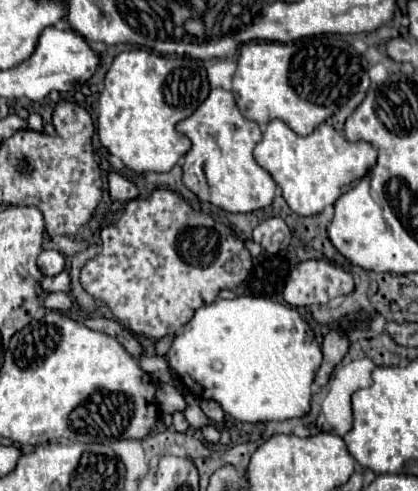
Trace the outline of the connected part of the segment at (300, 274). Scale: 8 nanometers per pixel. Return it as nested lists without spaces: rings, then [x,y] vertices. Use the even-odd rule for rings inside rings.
[[[303,261],[291,271],[289,283],[283,289],[283,297],[293,307],[305,307],[305,305],[315,305],[315,303],[325,305],[329,303],[329,299],[349,295],[351,291],[353,291],[353,277],[341,267],[335,267],[327,261]]]

